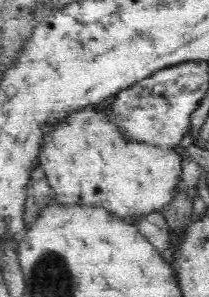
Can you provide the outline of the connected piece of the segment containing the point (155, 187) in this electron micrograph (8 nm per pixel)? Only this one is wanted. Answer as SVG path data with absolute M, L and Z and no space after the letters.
M94 110L72 116L64 125L61 124L60 129L51 132L44 144L44 152L40 154L40 162L55 195L56 206L101 208L132 226L136 226L136 222L144 216L165 211L168 204L178 197L183 173L182 158L176 151L128 143L104 122L102 114L94 114Z

